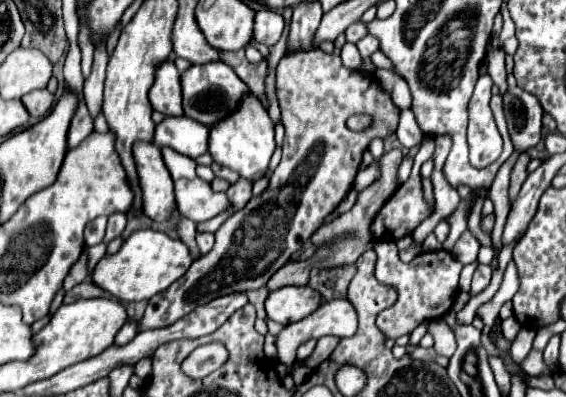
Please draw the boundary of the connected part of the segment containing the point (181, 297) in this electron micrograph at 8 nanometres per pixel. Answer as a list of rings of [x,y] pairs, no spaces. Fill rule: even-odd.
[[[313,49],[309,51],[309,55],[285,55],[277,65],[275,87],[277,87],[277,101],[285,127],[285,143],[283,143],[281,163],[273,171],[269,187],[265,189],[263,195],[253,197],[243,209],[233,213],[219,227],[219,231],[215,233],[217,235],[215,245],[205,257],[195,259],[189,271],[181,279],[177,279],[177,283],[173,283],[169,291],[163,291],[161,295],[149,301],[137,331],[169,327],[171,323],[185,317],[195,307],[209,303],[211,299],[237,291],[251,291],[263,287],[271,279],[271,275],[279,267],[283,267],[291,259],[291,255],[301,249],[305,241],[309,241],[309,237],[317,231],[323,219],[339,205],[339,201],[353,187],[361,163],[361,155],[367,149],[369,141],[373,137],[389,135],[391,131],[395,131],[399,121],[399,109],[391,103],[391,97],[381,89],[379,81],[373,75],[351,71],[343,67],[339,55],[335,53],[327,55],[321,49]],[[357,113],[369,113],[373,117],[373,125],[367,131],[355,133],[347,129],[345,121]]]

